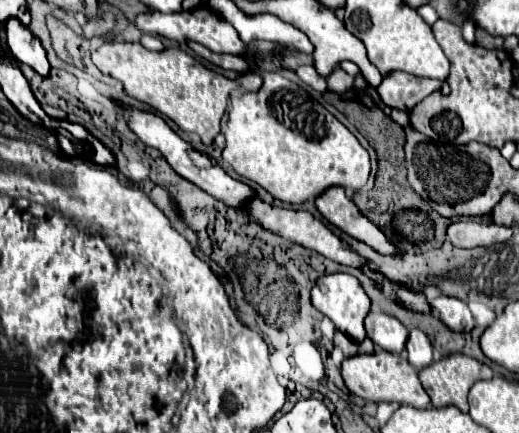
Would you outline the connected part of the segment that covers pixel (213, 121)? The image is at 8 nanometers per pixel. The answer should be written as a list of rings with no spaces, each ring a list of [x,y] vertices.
[[[107,42],[95,52],[91,52],[91,58],[103,74],[121,80],[129,96],[149,104],[155,112],[169,116],[181,130],[197,134],[207,146],[221,132],[221,118],[225,114],[225,102],[229,98],[229,92],[238,85],[256,92],[263,83],[263,78],[253,73],[253,70],[247,70],[247,73],[235,80],[225,78],[205,68],[181,48],[165,48],[161,52],[151,52],[135,42]]]

